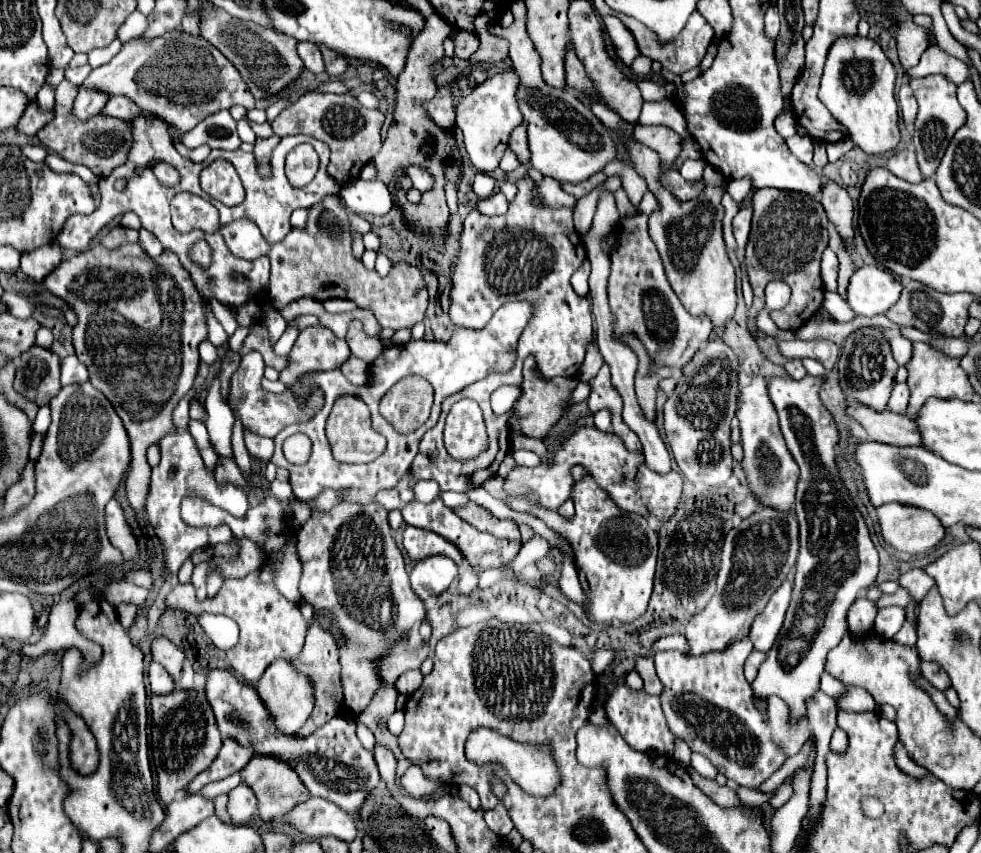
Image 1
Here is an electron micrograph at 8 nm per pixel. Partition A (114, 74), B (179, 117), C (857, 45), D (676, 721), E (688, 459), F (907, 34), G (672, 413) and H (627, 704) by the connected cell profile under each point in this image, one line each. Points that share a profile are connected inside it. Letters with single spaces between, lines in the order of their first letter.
A B
C
D
E G
F
H

